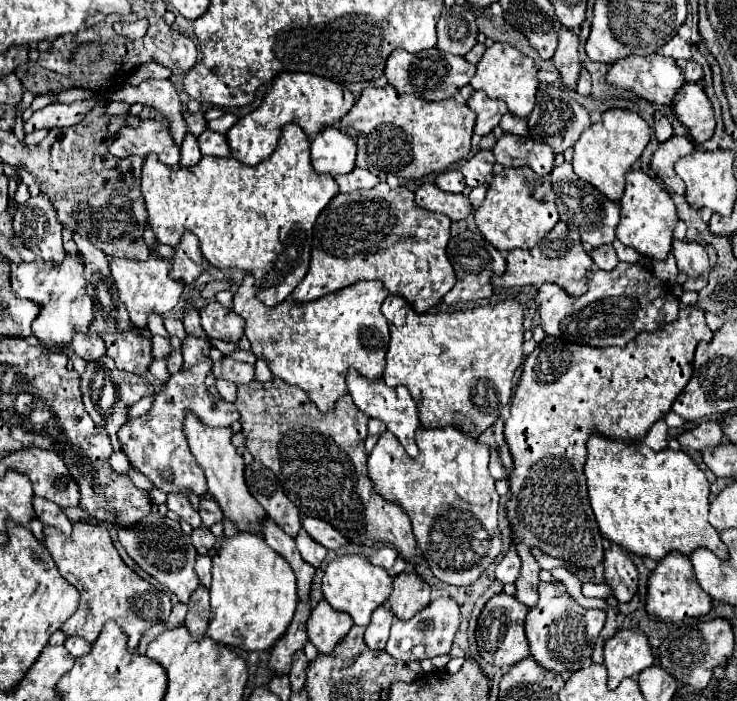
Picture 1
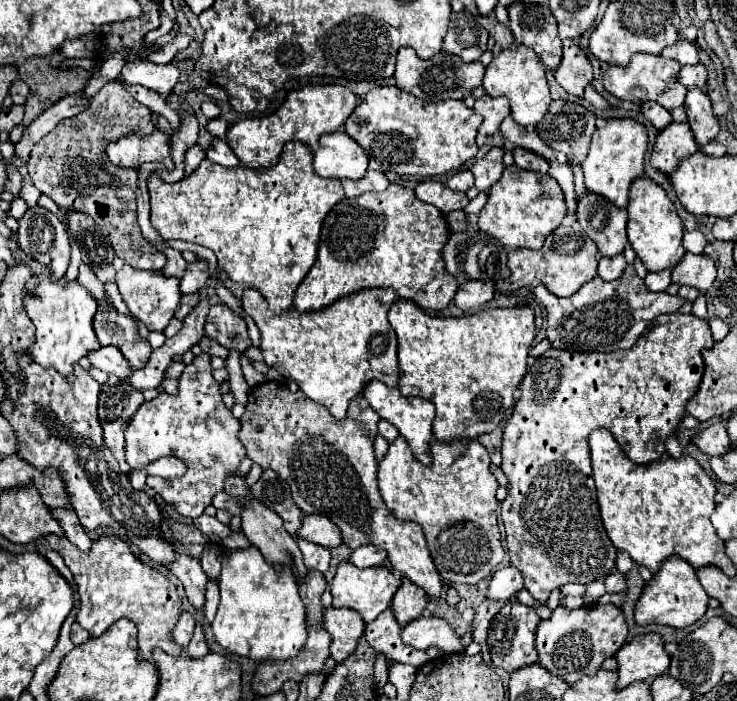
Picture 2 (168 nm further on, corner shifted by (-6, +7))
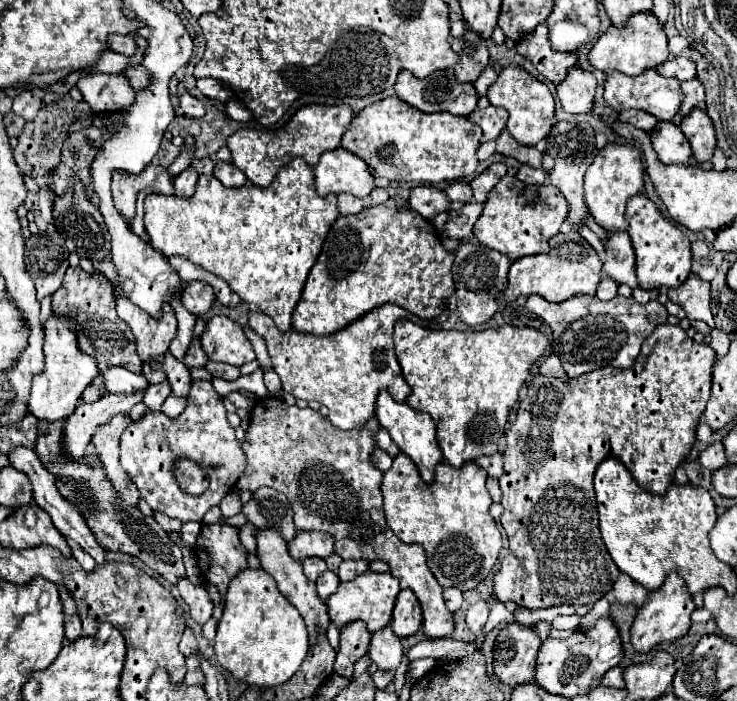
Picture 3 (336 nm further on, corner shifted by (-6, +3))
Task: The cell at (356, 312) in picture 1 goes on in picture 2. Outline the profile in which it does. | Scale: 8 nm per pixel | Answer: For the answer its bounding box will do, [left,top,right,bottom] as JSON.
[242,288,398,420]

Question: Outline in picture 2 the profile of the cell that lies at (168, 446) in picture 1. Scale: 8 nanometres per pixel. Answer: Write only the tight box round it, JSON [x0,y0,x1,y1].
[126,354,246,520]

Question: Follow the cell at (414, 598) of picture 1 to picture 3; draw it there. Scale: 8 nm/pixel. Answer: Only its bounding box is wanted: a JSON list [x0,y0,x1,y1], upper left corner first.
[390,590,422,638]

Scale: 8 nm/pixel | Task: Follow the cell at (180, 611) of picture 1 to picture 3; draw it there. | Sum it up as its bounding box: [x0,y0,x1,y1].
[180,628,198,656]

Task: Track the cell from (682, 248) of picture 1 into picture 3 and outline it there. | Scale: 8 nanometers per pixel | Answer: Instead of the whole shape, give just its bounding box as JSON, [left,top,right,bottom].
[668,274,714,326]

